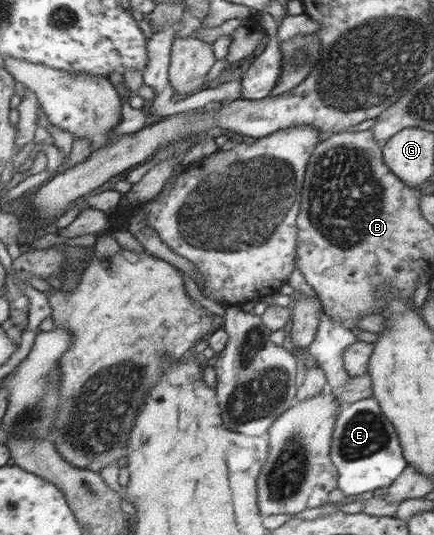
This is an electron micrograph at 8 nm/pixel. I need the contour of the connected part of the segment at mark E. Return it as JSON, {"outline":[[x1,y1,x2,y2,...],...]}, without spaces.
{"outline":[[372,396,340,407,331,445,330,456,339,474,337,489,346,496,392,486,390,482,408,466,394,426]]}

